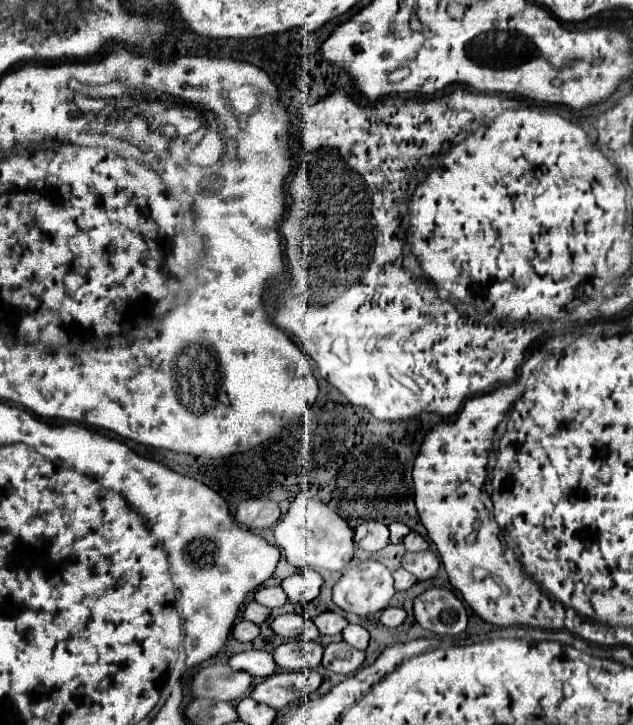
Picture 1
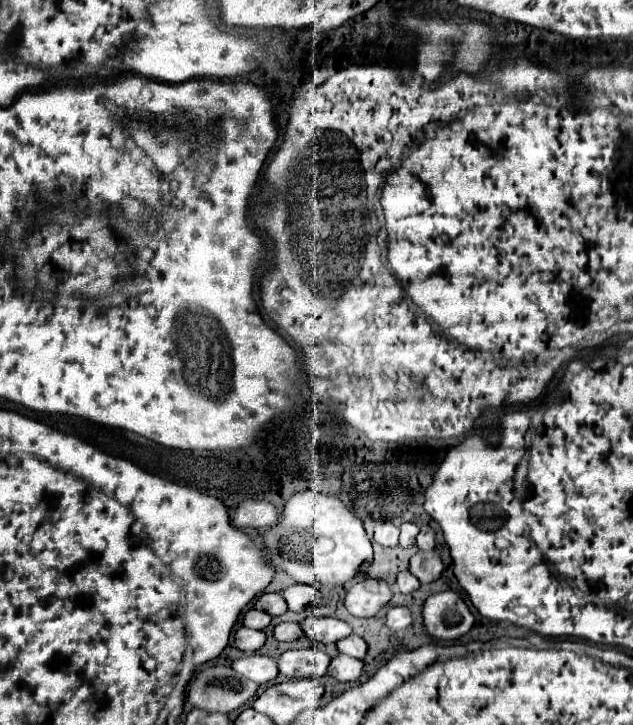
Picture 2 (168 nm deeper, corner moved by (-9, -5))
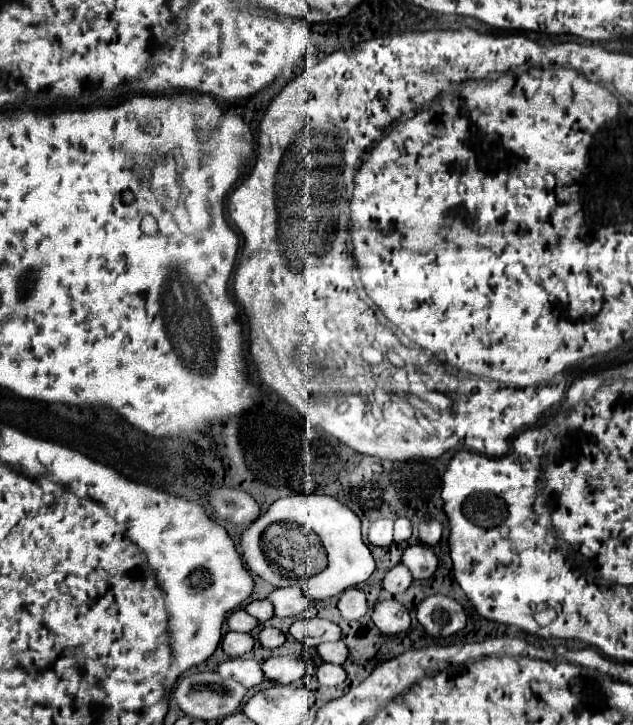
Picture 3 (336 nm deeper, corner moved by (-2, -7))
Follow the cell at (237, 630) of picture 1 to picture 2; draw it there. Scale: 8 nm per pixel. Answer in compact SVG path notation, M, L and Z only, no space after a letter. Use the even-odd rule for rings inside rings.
M238 628L234 634L234 646L242 652L256 652L262 648L266 642L266 634L260 630L250 630L250 628Z

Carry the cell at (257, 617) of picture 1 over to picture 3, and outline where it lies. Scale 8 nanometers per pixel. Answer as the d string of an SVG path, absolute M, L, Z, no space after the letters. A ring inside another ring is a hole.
M245 610L233 612L227 618L227 624L229 624L229 630L235 630L235 632L253 632L259 626L259 622L253 616L249 616Z

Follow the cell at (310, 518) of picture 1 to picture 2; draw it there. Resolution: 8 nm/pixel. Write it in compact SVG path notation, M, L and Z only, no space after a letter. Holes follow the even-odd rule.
M316 490L298 492L284 504L282 518L264 532L264 544L274 568L284 570L294 582L310 586L344 584L372 564L372 544L362 520L342 500Z

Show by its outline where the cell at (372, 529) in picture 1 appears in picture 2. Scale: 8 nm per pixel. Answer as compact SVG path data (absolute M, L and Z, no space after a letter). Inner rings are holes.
M380 522L376 528L374 528L374 540L380 544L380 546L398 546L398 534L400 534L400 528L394 526L392 522Z

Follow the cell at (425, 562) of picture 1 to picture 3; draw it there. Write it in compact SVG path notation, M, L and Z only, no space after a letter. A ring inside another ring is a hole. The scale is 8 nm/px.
M415 544L403 552L403 564L409 568L415 580L425 580L433 576L437 568L437 556L429 546Z

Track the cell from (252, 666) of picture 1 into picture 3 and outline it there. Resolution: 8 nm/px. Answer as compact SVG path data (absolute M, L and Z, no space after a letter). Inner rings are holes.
M233 658L223 664L219 664L219 674L225 678L233 678L241 682L245 688L259 686L265 680L265 674L261 670L261 662L253 658Z

